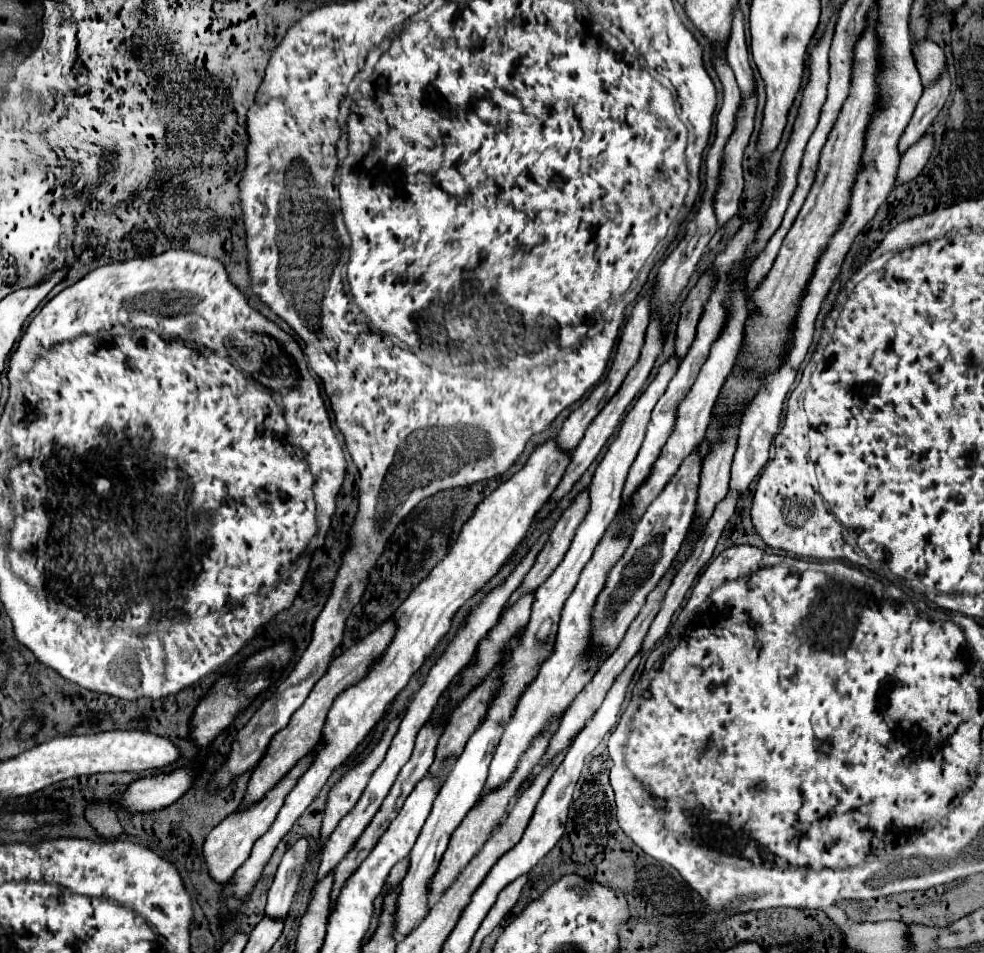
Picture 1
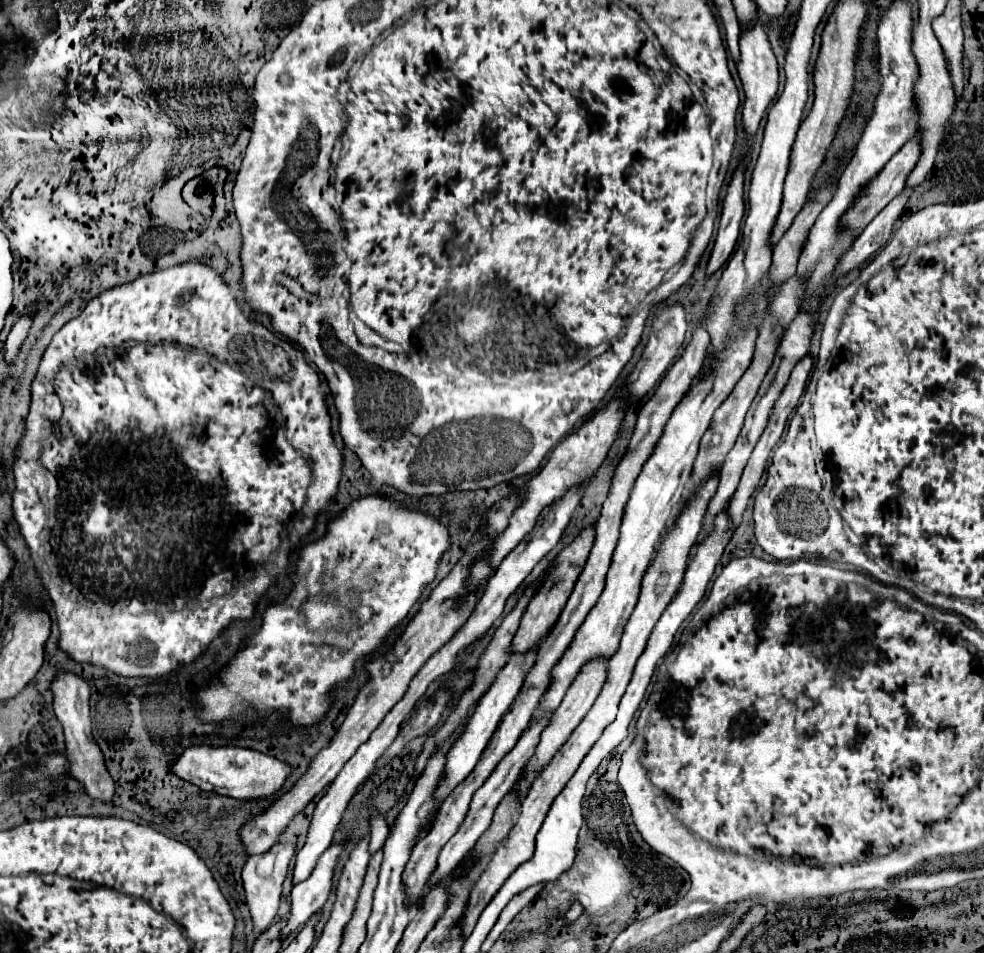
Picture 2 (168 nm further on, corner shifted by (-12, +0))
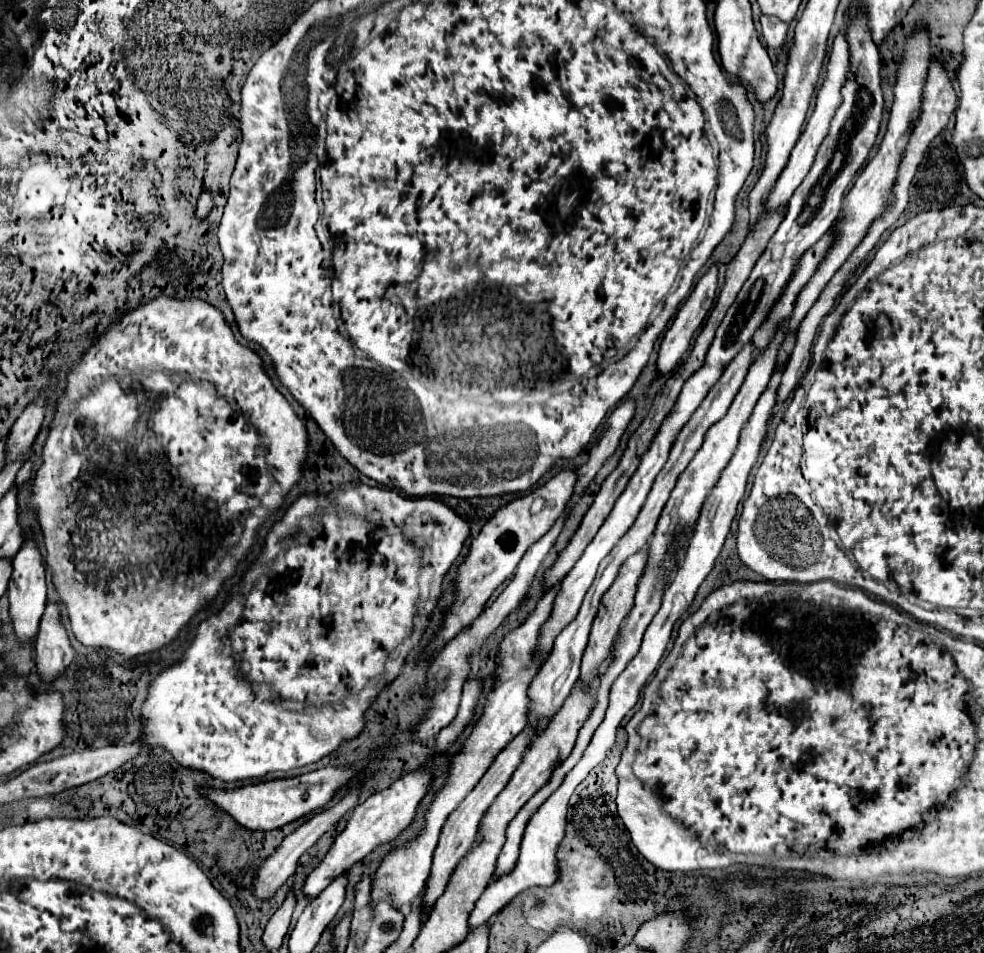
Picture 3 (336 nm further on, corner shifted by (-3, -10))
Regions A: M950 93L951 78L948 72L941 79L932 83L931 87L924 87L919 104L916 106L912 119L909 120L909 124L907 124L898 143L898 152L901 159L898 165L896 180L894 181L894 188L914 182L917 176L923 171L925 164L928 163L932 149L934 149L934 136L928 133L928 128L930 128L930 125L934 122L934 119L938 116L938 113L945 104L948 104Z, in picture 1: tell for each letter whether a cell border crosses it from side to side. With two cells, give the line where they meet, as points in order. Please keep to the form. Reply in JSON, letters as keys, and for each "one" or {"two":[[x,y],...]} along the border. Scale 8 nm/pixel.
{"A":{"two":[[927,133],[914,144],[901,156]]}}

